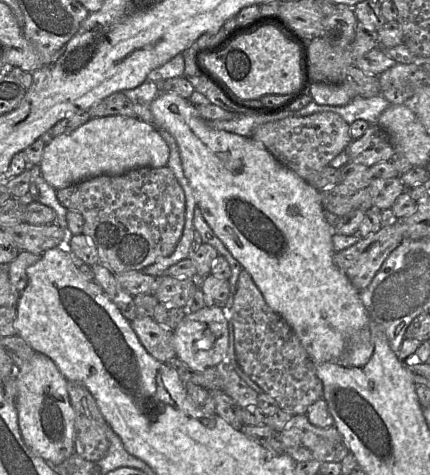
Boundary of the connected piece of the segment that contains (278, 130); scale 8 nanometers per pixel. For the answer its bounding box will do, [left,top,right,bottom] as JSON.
[253,112,353,182]

